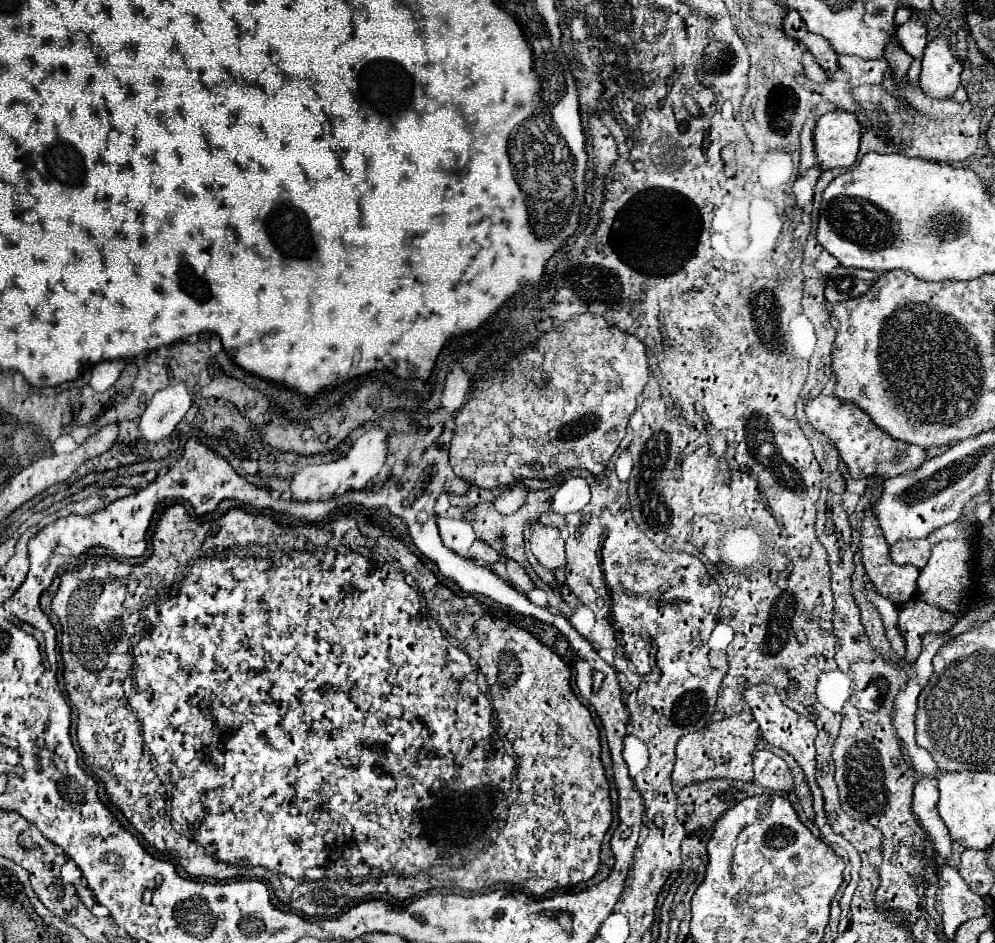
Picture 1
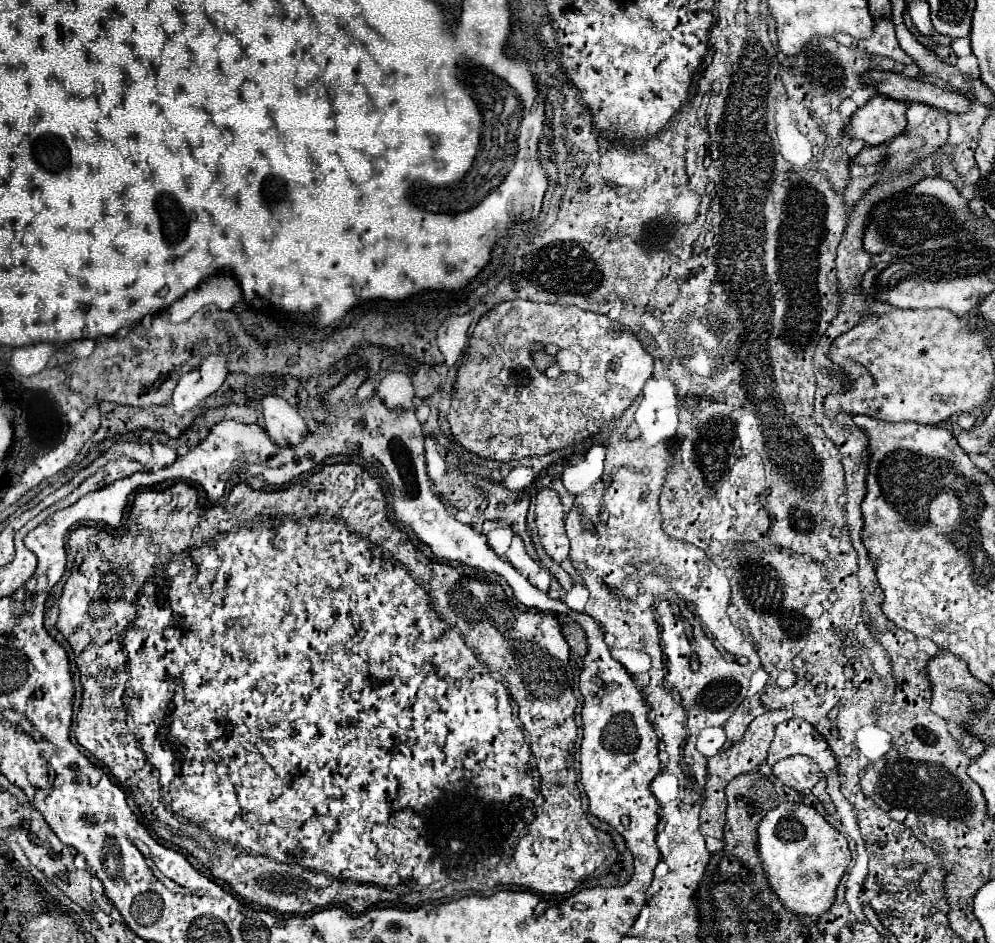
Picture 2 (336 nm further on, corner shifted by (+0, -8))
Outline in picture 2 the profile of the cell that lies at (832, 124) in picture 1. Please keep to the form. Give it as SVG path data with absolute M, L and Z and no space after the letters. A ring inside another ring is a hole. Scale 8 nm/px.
M872 96L852 114L850 124L842 128L842 136L862 140L864 146L880 146L904 132L906 108L908 104L904 102L886 96Z

